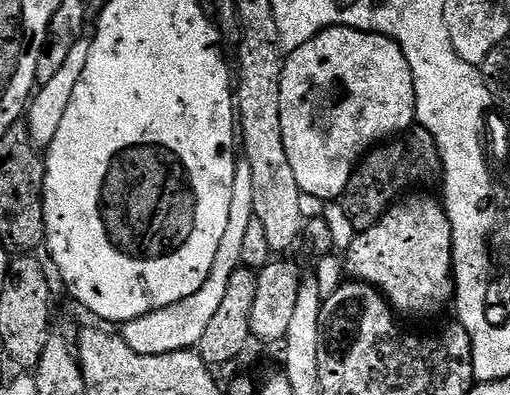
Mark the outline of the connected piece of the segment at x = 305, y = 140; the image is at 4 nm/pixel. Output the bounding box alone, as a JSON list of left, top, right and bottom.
[280,28,416,201]

